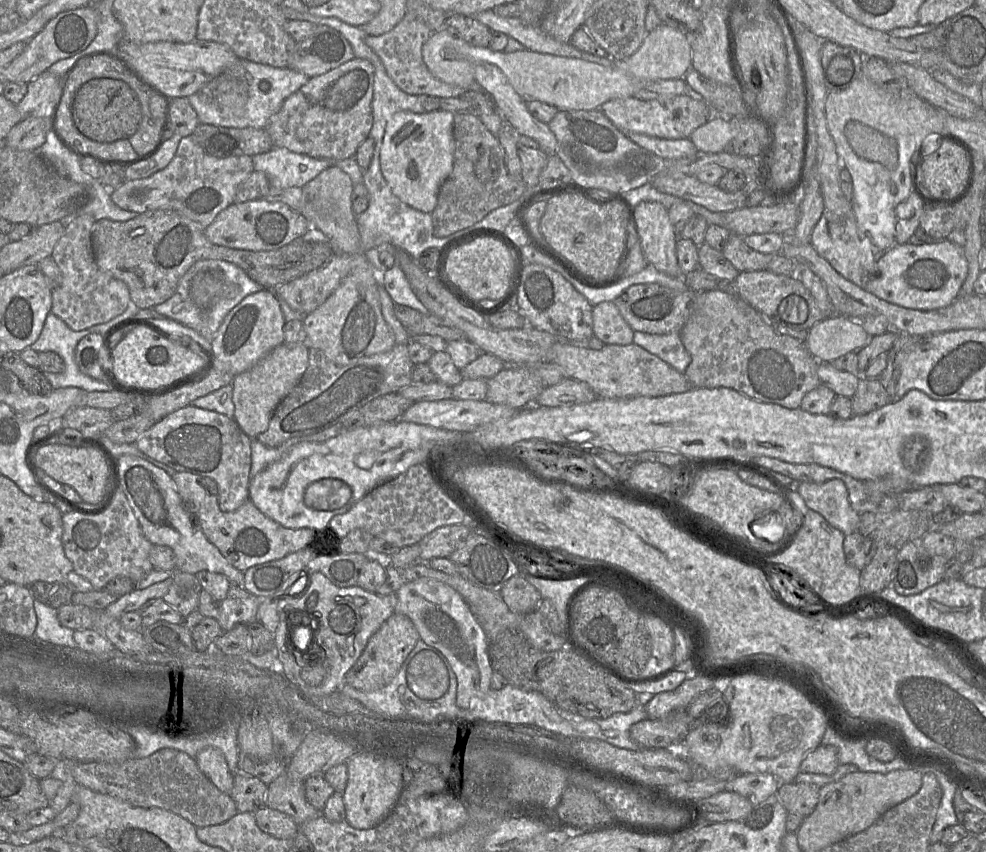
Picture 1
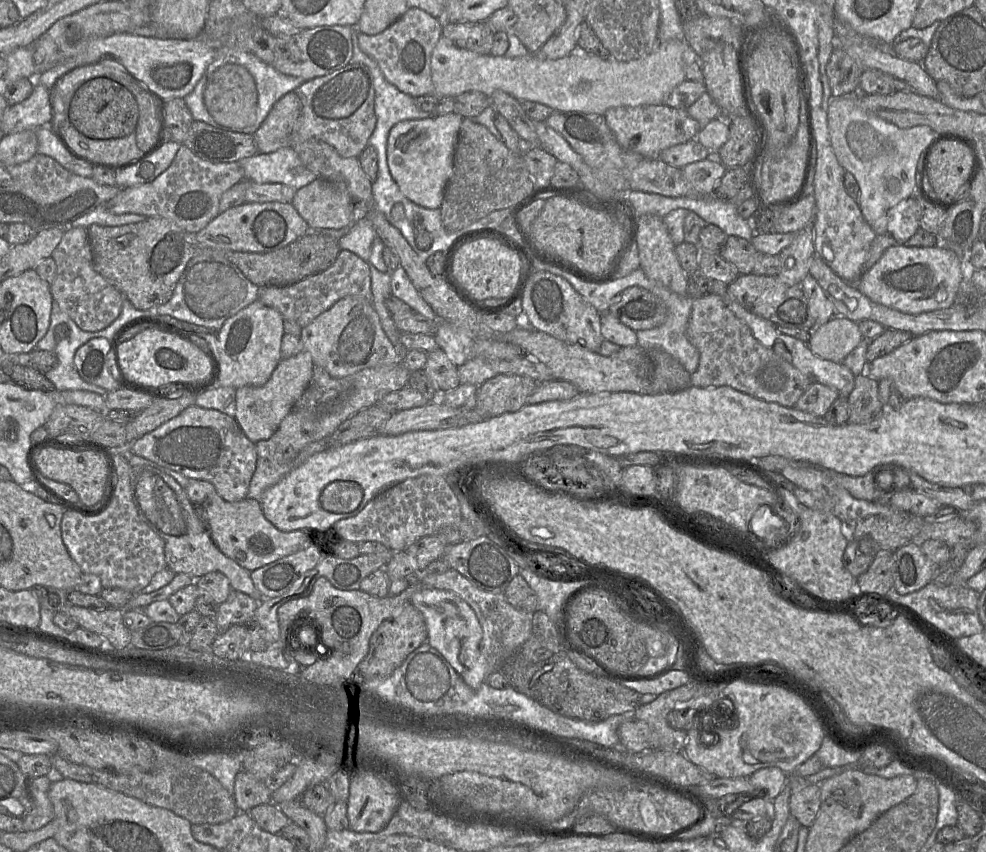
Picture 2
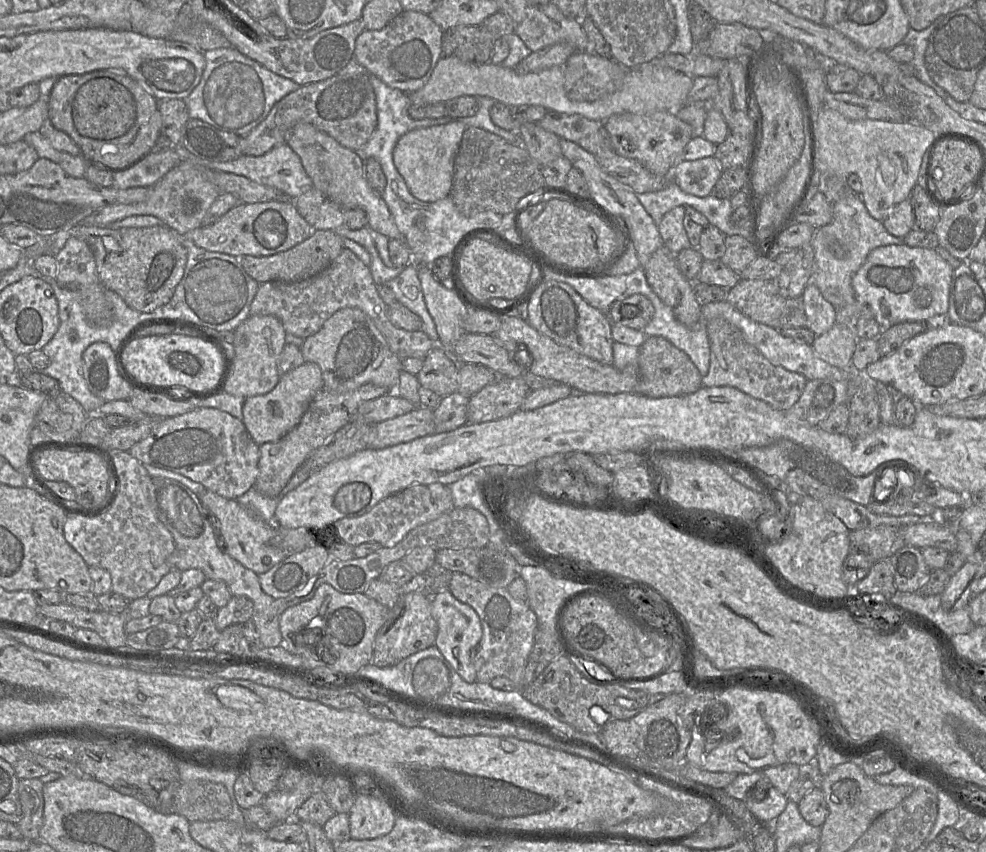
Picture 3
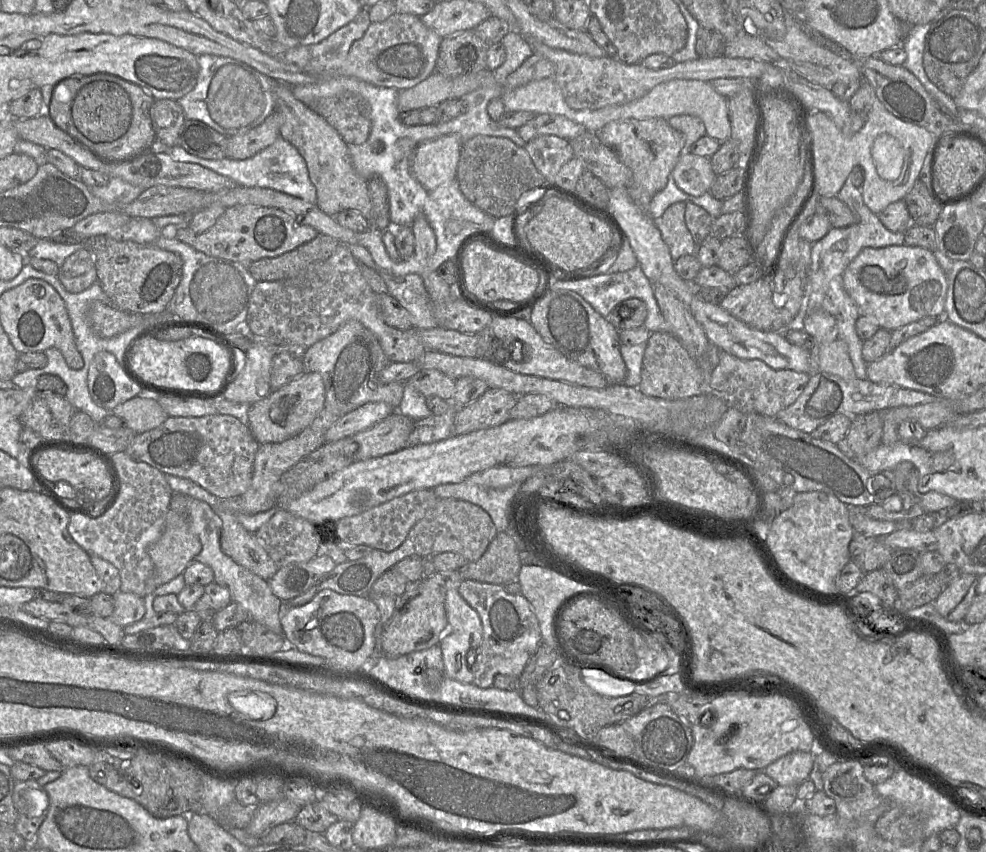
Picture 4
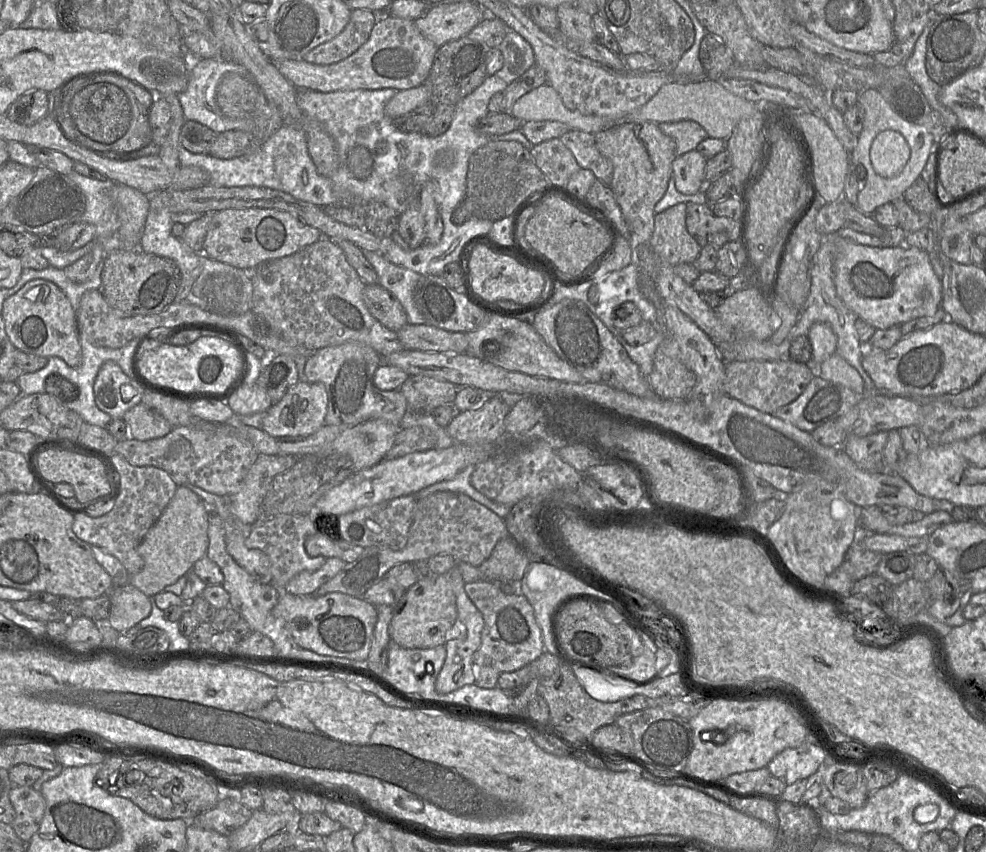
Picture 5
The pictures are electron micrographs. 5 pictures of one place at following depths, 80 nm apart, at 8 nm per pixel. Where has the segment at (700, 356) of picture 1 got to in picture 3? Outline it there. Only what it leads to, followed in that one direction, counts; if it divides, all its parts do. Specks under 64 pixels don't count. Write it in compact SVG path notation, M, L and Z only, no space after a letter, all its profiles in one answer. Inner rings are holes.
M723 318L705 321L705 327L710 345L710 364L707 374L702 377L702 386L733 387L781 411L789 410L798 401L807 382L803 375L773 365L744 339L736 326Z

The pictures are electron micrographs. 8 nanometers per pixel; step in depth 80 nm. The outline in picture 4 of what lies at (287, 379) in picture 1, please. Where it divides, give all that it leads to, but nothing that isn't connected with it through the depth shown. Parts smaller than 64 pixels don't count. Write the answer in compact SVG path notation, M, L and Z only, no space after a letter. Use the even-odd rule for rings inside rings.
M304 372L266 398L250 405L249 428L260 444L280 443L290 439L306 427L323 411L325 386L317 372Z

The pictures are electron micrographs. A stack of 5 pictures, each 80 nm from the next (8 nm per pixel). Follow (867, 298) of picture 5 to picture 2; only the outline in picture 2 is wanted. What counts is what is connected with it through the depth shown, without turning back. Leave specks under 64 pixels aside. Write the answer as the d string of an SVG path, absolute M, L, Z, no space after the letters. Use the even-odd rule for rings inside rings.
M889 247L881 258L863 272L857 288L872 301L907 314L920 314L951 307L958 297L963 279L960 257L943 247Z

